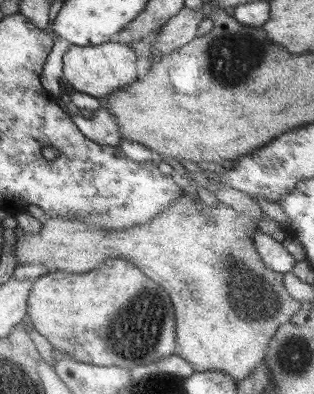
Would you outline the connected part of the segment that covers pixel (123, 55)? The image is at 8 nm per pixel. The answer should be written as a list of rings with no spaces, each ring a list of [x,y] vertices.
[[[115,40],[95,47],[79,47],[71,44],[63,55],[62,71],[67,83],[71,83],[75,91],[92,95],[103,105],[109,94],[138,79],[135,69],[135,61],[138,58],[133,49]]]

